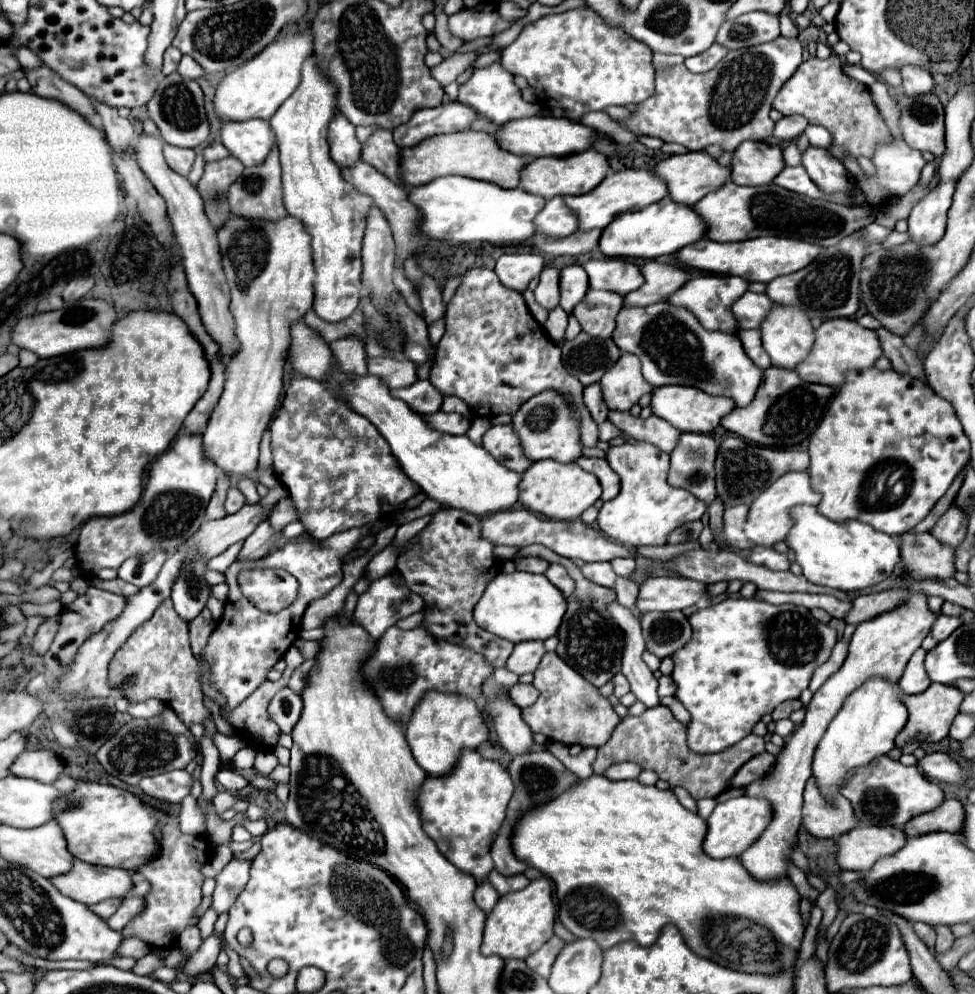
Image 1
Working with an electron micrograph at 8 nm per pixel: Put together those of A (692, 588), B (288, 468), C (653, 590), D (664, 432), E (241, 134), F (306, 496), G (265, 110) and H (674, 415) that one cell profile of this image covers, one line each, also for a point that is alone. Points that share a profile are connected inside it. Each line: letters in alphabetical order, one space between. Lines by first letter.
A C
B F
D
E
G
H

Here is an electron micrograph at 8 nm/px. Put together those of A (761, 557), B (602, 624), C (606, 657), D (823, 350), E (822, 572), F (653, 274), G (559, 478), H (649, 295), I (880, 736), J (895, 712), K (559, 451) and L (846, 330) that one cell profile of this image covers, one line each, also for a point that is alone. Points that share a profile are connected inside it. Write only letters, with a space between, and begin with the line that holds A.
A
B C
D L
E
F H
G
I J
K

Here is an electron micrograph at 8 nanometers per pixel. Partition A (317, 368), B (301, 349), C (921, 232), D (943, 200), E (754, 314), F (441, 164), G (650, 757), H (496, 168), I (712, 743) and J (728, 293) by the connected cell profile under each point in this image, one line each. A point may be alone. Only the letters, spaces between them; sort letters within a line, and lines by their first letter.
A B
C D
E
F H
G
I
J

